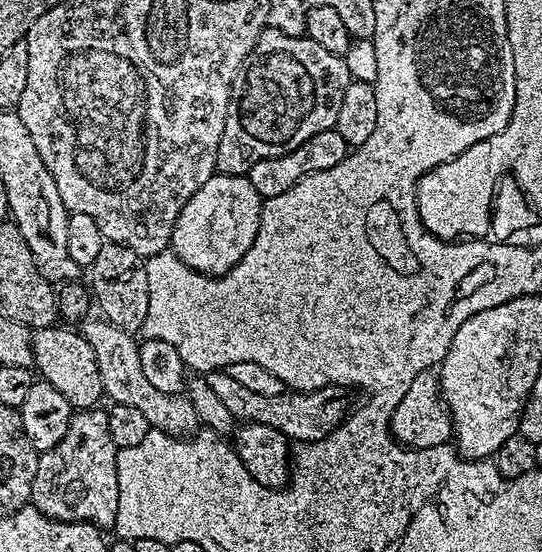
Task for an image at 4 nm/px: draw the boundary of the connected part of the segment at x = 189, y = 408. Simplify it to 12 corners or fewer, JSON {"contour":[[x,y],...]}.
{"contour":[[104,318],[82,321],[106,399],[141,410],[156,432],[200,427],[183,394],[141,370],[140,341]]}

